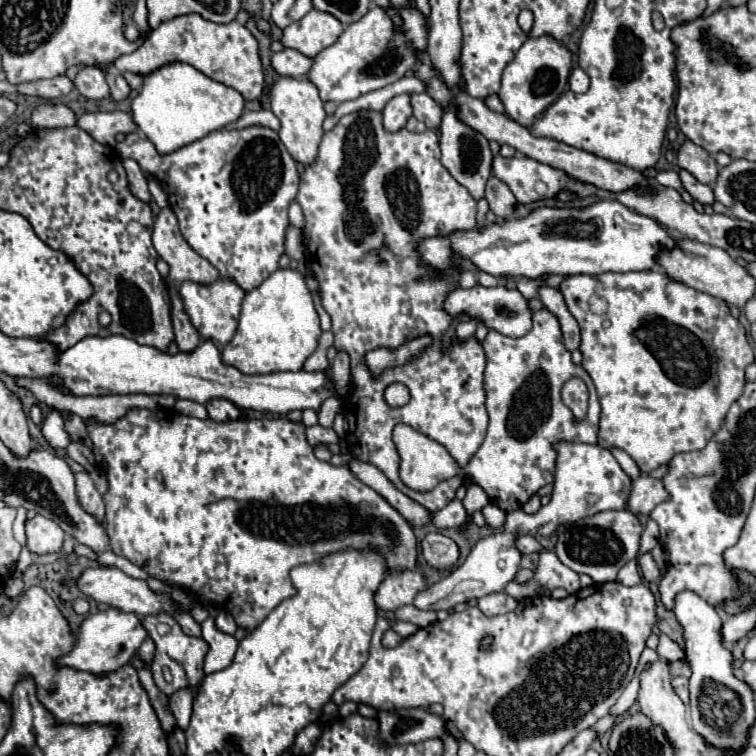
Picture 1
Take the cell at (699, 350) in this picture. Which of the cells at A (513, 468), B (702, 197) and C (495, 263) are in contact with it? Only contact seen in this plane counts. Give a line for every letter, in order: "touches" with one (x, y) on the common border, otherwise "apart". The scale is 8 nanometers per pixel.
A: touches (598, 399)
B: apart
C: touches (611, 271)

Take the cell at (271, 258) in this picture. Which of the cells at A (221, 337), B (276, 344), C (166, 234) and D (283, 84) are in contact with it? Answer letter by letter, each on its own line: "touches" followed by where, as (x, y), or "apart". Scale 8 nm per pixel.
A: touches (234, 283)
B: touches (263, 281)
C: touches (190, 245)
D: touches (286, 147)

